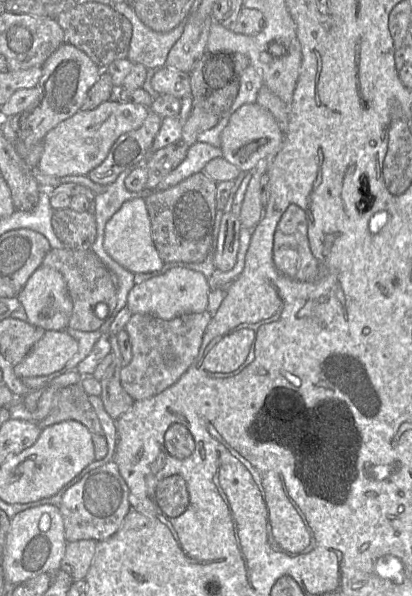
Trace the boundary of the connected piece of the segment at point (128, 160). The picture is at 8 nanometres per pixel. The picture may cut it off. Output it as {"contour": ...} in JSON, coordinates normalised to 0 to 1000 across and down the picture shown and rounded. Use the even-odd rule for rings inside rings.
{"contour":[[[362,186],[342,213],[294,227],[269,247],[260,265],[218,287],[214,297],[235,309],[260,312],[306,284],[330,277],[354,279],[359,257],[393,201],[386,193]]]}

